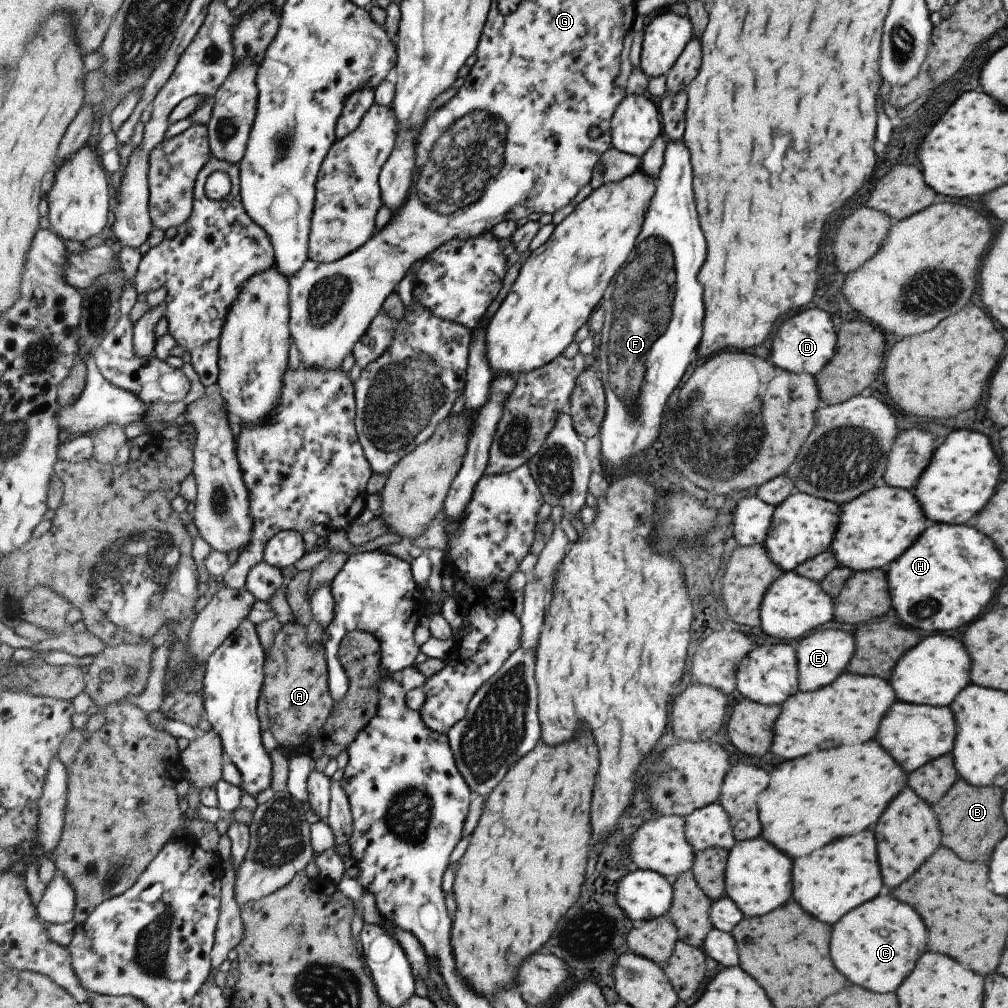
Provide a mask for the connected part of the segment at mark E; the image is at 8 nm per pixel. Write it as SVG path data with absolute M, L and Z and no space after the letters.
M829 628L800 638L795 648L798 690L817 690L831 684L849 662L854 651L854 638L847 631Z

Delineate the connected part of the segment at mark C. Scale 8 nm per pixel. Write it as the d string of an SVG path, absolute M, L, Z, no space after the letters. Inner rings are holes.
M886 891L845 913L831 927L828 956L848 984L873 990L894 992L911 972L925 950L925 926L921 918Z

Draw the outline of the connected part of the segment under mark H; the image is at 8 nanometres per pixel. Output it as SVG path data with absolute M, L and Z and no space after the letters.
M931 524L883 570L890 606L903 625L918 632L949 632L969 624L987 608L1005 566L991 540L975 528Z

